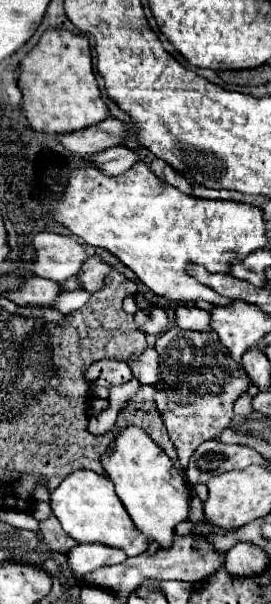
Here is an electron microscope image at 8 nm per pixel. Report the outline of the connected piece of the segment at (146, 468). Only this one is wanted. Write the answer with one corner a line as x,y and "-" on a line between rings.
138,426
126,428
114,444
102,454
102,466
116,486
116,494
128,510
136,528
162,550
172,548
176,540
176,524
184,522
190,514
190,490
182,472
170,462
162,448

